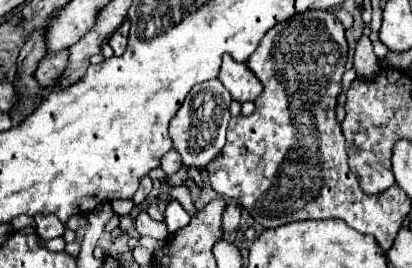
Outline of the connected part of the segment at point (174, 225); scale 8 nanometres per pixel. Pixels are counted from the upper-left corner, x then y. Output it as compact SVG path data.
M172 199L172 201L168 203L168 207L166 207L166 211L164 211L164 223L168 225L168 233L170 233L170 235L174 235L176 231L184 229L190 219L192 219L190 213L188 213L176 199Z

